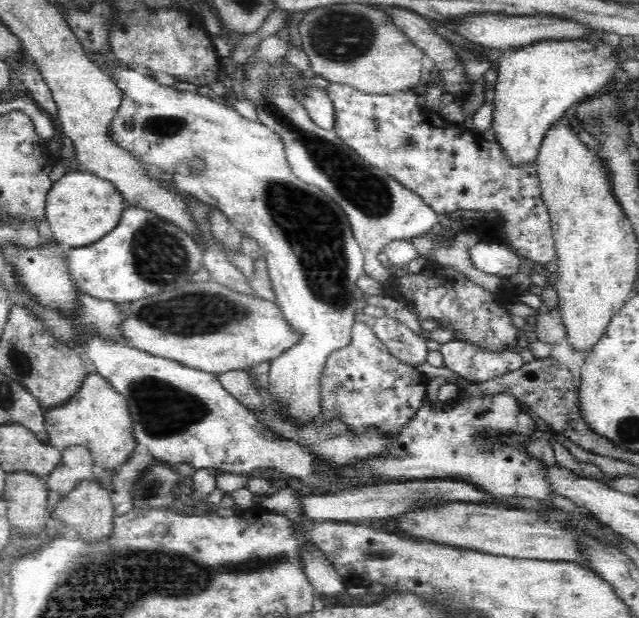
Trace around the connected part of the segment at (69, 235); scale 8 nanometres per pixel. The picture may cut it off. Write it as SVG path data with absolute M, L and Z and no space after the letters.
M73 170L55 181L46 196L44 217L55 241L69 249L88 246L103 238L119 223L126 203L108 181Z

